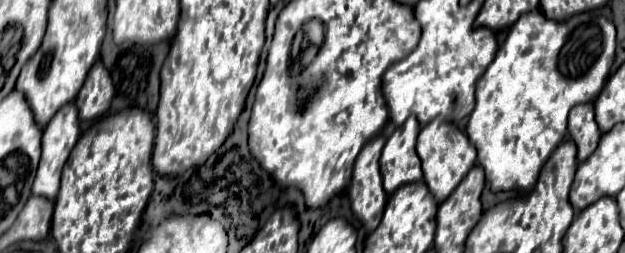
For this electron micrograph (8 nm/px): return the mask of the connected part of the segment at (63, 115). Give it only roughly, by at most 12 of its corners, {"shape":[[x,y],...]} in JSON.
{"shape":[[77,107],[57,111],[43,131],[33,193],[55,199],[80,137]]}

